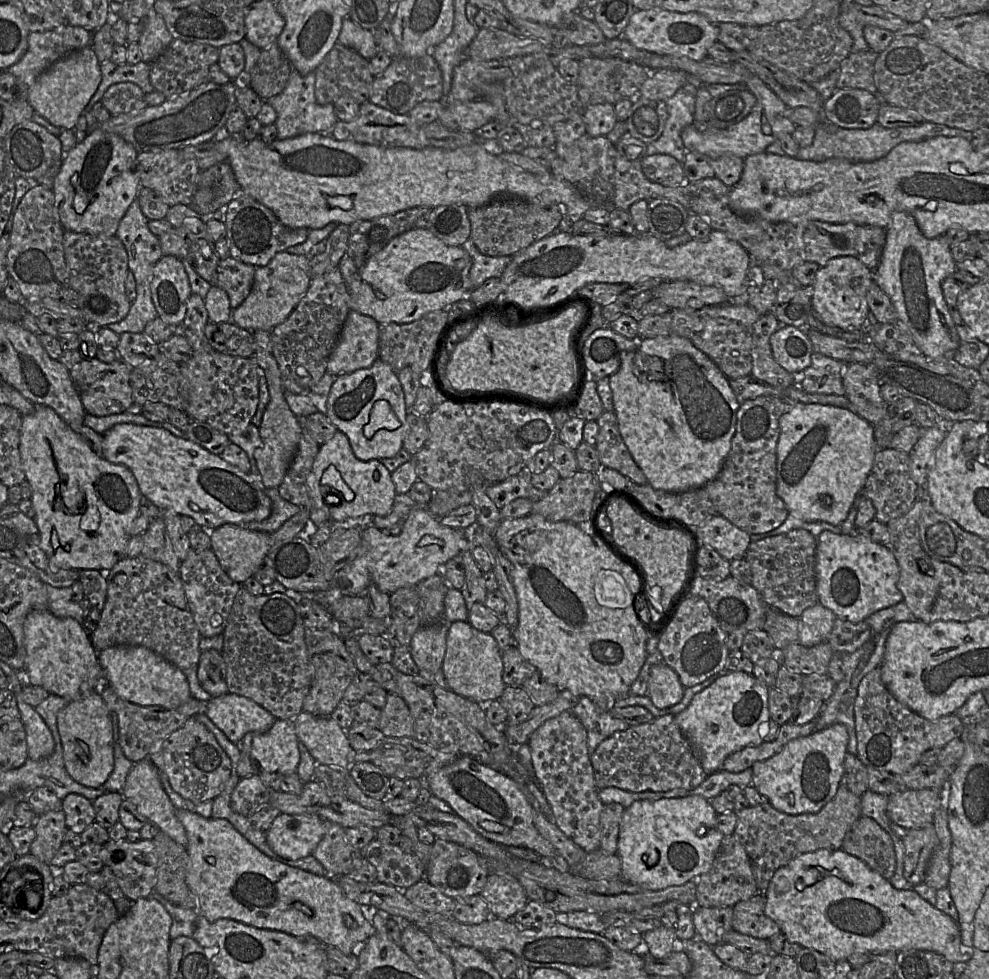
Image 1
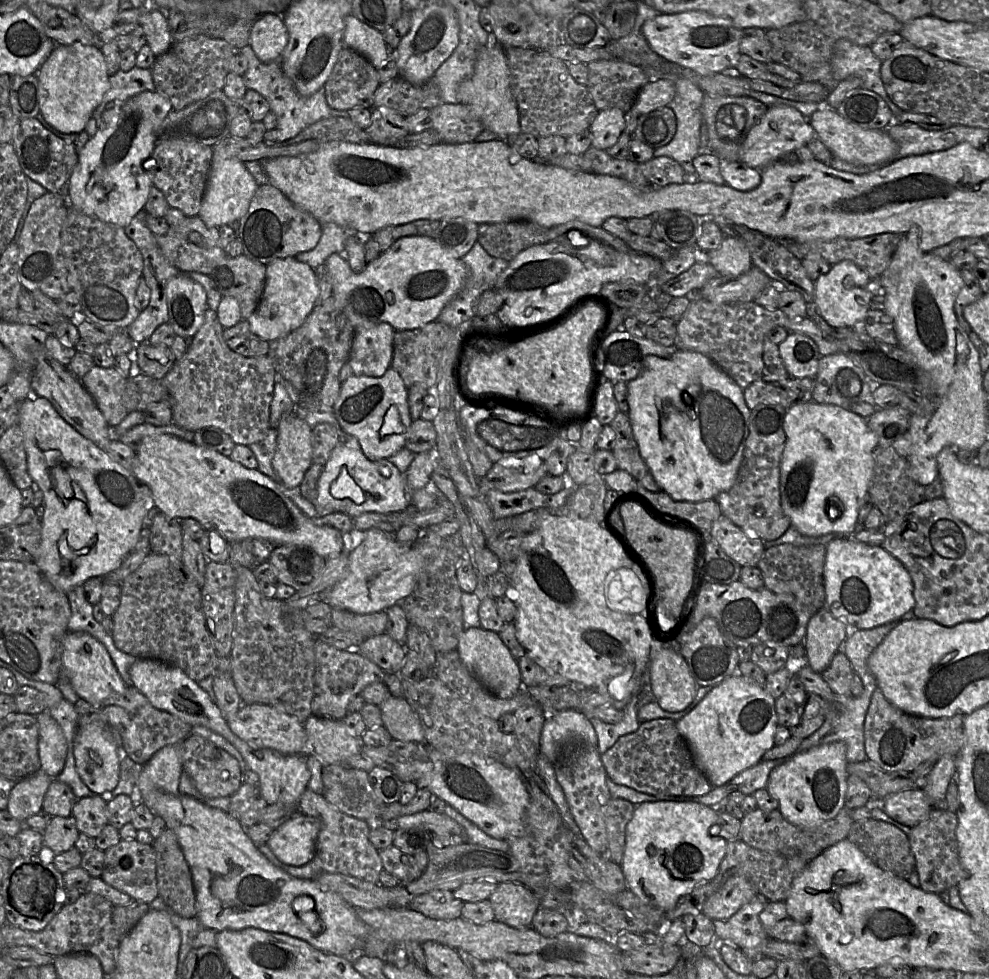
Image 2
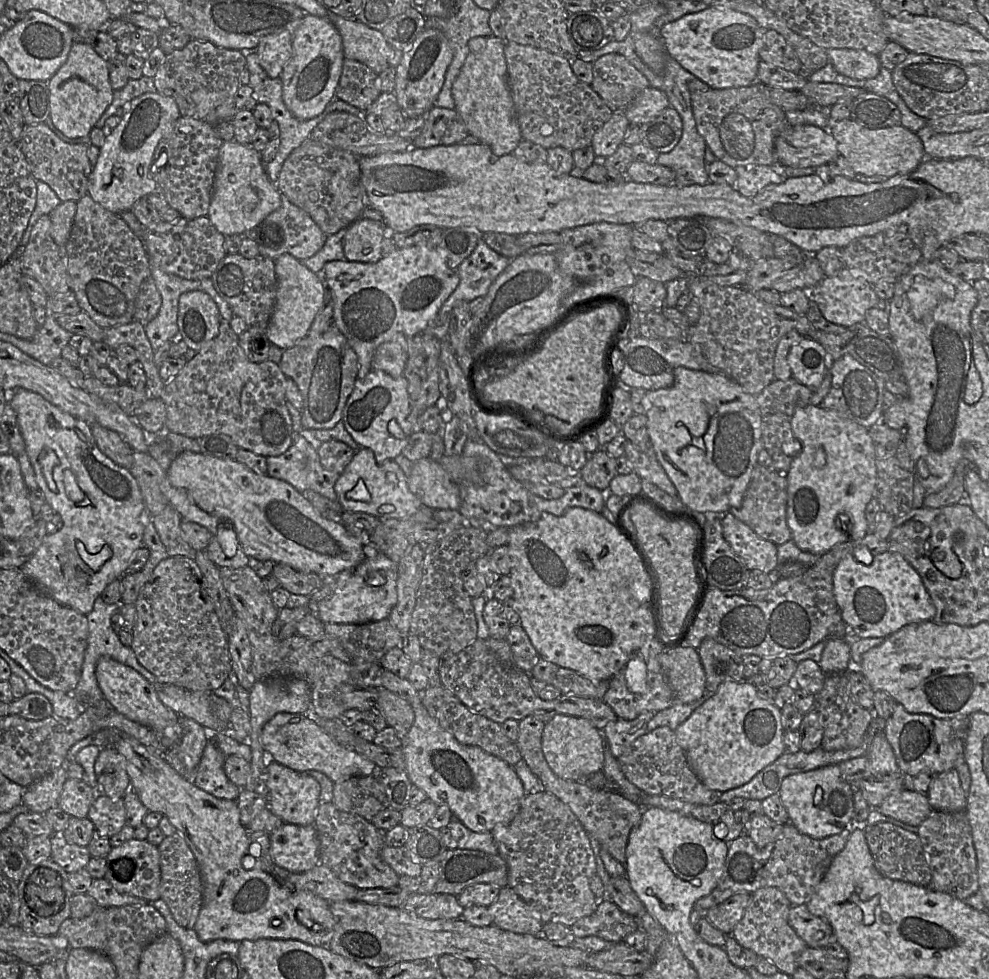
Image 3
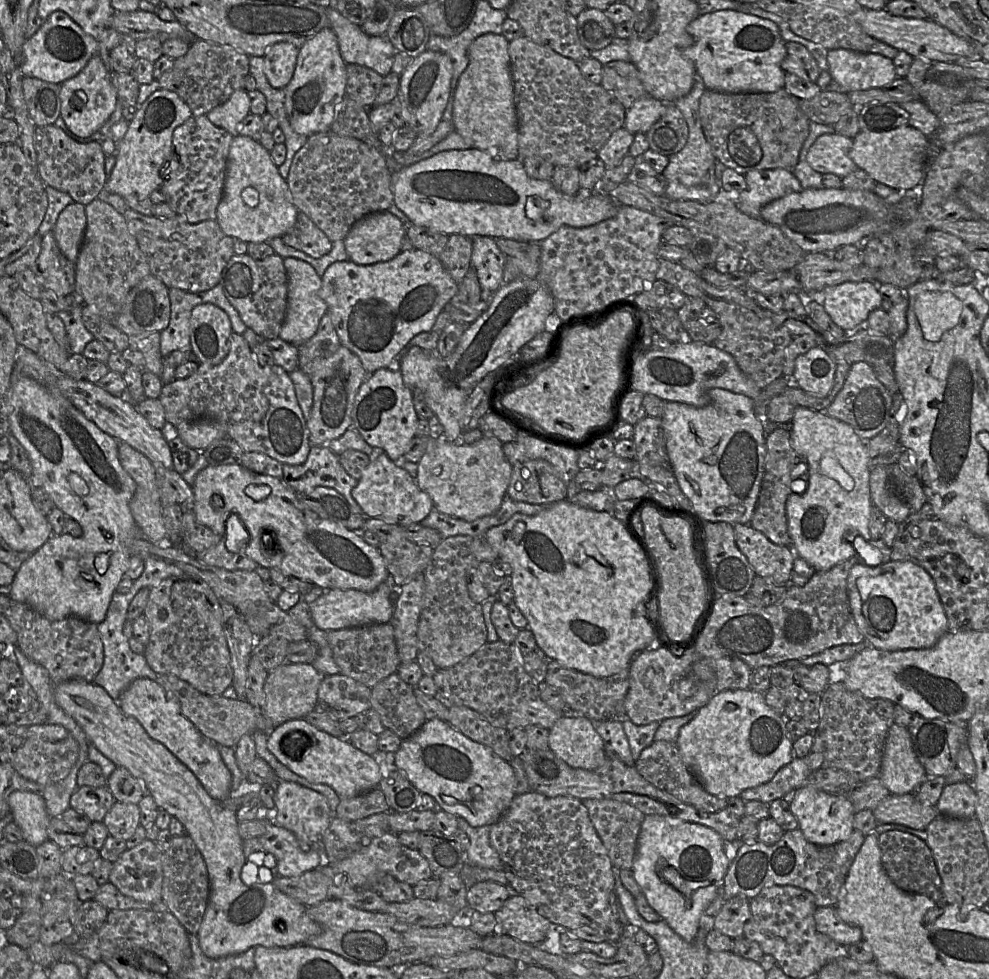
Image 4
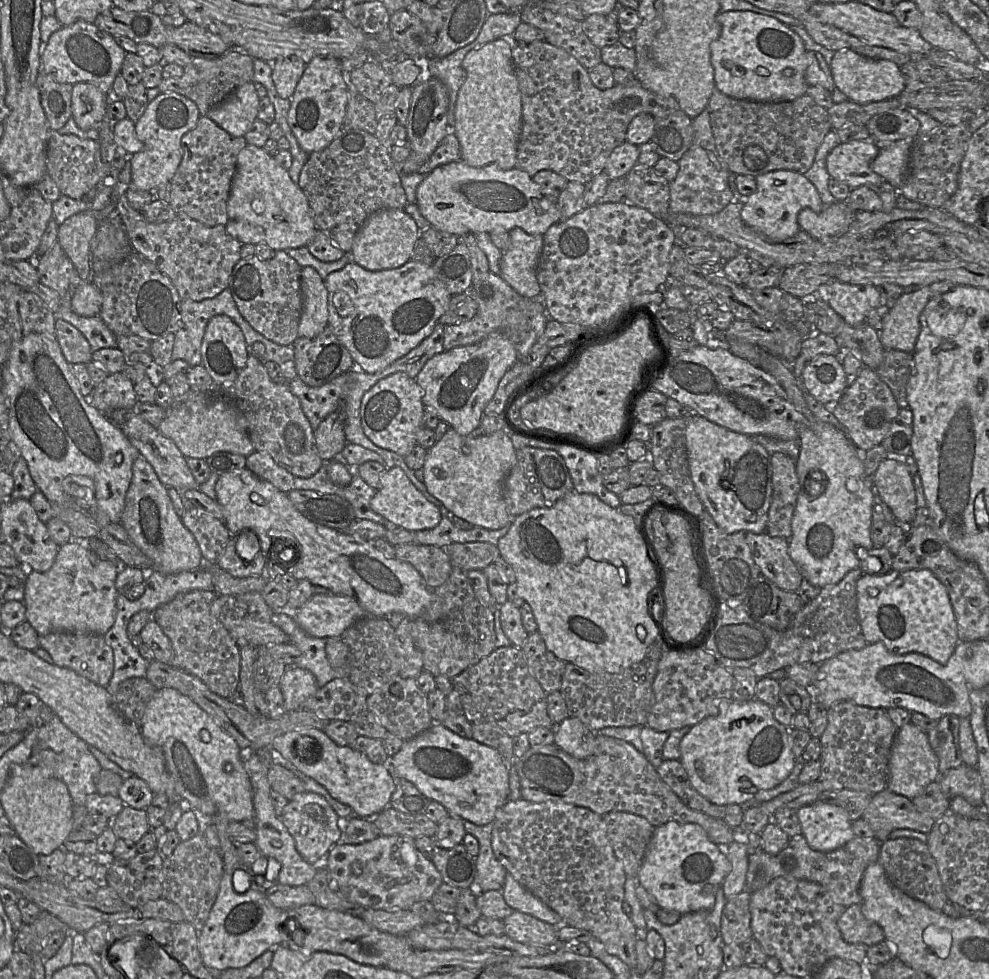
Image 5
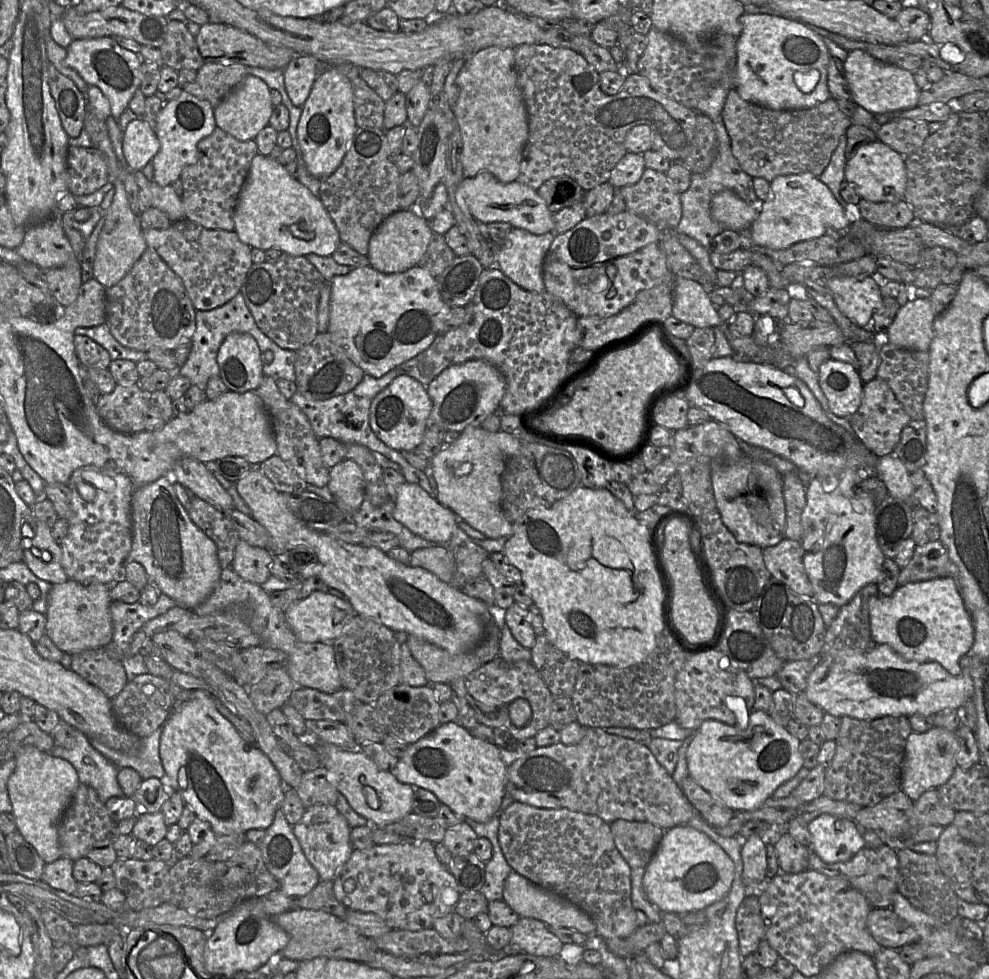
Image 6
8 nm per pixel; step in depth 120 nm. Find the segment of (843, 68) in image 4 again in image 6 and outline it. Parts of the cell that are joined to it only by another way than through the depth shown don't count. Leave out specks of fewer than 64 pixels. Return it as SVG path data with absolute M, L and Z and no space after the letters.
M861 50L848 51L844 61L845 78L851 92L851 102L873 115L899 113L918 106L921 90L912 72L881 62Z

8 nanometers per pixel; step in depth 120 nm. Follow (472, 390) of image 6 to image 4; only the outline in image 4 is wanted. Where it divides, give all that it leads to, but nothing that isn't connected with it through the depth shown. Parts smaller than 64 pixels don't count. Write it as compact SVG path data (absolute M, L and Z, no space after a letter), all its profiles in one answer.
M520 277L504 283L491 297L488 309L467 326L454 352L441 358L412 346L399 357L399 370L405 385L419 390L428 407L444 428L443 437L456 443L463 434L461 412L474 387L488 375L496 376L509 364L517 351L545 330L549 315L554 313L554 300L538 278Z

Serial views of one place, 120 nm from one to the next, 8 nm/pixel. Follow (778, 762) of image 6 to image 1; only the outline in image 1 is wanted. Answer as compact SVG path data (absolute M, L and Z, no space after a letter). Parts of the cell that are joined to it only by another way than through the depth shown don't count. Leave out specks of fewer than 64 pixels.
M741 671L718 675L718 678L708 687L697 693L688 707L675 716L676 723L696 752L700 764L707 775L721 769L724 760L732 753L747 746L758 746L764 742L759 733L763 723L769 723L769 687L752 674Z

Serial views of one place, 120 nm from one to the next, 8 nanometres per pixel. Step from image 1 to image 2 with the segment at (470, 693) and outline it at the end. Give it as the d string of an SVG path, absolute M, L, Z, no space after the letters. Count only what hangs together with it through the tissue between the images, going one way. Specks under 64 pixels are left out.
M481 627L465 628L459 637L456 650L463 664L492 694L509 699L524 689L517 660L512 656L499 634Z

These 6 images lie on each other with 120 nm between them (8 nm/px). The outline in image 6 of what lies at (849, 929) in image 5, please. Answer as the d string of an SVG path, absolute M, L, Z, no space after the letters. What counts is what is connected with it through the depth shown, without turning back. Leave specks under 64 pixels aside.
M872 908L867 918L867 927L882 948L900 948L918 943L919 940L916 929L891 908Z

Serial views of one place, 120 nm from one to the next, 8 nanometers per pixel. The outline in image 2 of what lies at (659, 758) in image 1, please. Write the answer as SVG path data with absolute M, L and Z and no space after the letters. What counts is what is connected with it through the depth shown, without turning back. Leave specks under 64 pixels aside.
M668 718L641 722L635 732L621 736L611 748L600 755L600 759L608 778L613 782L648 795L700 797L712 789L709 780L696 766L687 743L676 728L676 722Z

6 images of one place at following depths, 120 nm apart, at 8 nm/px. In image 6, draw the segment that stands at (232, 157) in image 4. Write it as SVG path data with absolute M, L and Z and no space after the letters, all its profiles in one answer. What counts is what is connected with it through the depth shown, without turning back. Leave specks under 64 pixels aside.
M258 153L237 198L234 231L244 244L263 251L281 250L293 256L331 256L341 243L327 210L309 189L291 176L278 161Z

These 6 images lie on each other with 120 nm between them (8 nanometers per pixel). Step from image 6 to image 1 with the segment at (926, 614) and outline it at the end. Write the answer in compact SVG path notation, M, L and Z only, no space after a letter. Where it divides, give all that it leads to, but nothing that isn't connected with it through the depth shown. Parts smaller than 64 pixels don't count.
M822 531L817 537L815 571L819 603L852 623L904 600L897 587L900 569L894 555L886 546L864 537Z

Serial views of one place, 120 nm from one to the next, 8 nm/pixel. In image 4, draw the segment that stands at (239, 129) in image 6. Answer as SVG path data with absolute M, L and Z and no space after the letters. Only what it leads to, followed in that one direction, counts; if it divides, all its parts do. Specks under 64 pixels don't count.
M245 89L234 91L221 105L208 112L207 118L215 126L233 136L239 135L238 125L250 113L250 98Z

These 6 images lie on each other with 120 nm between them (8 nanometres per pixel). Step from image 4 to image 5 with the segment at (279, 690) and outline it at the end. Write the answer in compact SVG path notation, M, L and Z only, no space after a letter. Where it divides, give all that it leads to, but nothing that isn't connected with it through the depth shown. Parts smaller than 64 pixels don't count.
M296 665L288 666L279 682L286 712L302 709L303 703L318 690L314 675Z

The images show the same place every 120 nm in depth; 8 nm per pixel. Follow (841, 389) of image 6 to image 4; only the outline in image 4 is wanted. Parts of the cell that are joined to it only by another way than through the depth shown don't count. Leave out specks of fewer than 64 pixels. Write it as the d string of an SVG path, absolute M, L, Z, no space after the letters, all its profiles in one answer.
M815 346L795 360L792 378L801 389L815 397L826 397L832 390L837 363L822 346Z

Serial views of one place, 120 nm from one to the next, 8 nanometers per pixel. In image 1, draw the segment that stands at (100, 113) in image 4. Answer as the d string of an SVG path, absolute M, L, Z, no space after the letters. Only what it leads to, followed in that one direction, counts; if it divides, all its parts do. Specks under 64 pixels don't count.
M87 46L67 54L43 71L30 87L27 102L53 126L74 130L101 79L100 63L91 46Z

